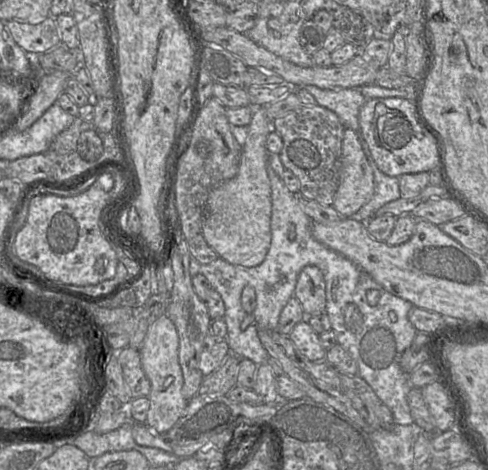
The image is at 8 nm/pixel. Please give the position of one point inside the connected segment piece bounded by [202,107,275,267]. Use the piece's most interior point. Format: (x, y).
(236, 226)

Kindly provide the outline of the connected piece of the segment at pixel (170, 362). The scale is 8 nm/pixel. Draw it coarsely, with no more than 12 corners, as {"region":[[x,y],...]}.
{"region":[[153,321],[139,349],[150,381],[145,424],[169,431],[188,401],[172,321]]}

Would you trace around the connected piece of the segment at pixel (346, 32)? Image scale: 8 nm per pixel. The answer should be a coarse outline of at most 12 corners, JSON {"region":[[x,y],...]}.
{"region":[[350,8],[332,14],[346,43],[364,48],[375,27]]}

